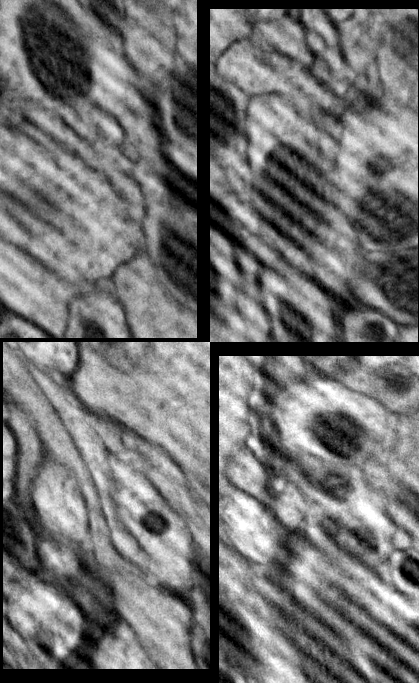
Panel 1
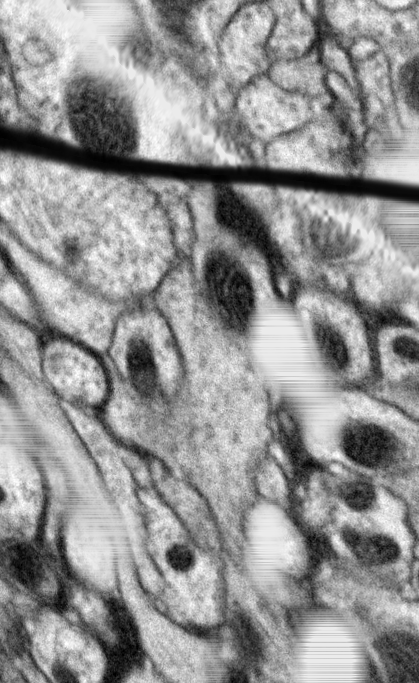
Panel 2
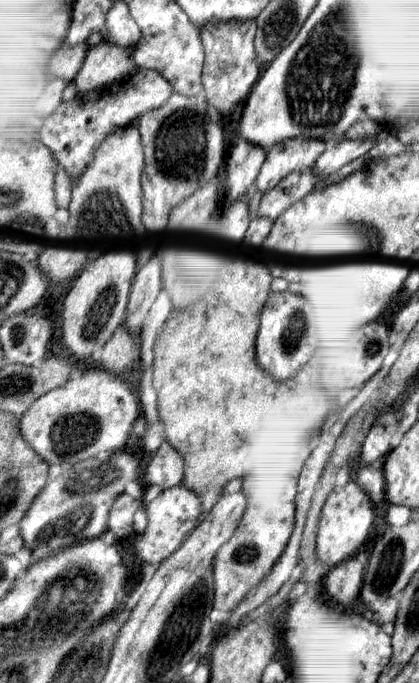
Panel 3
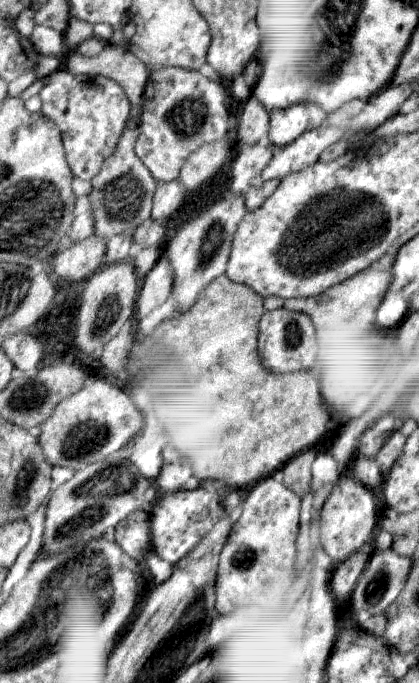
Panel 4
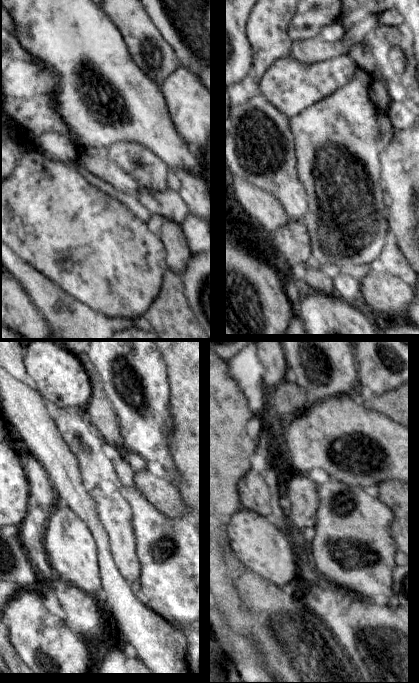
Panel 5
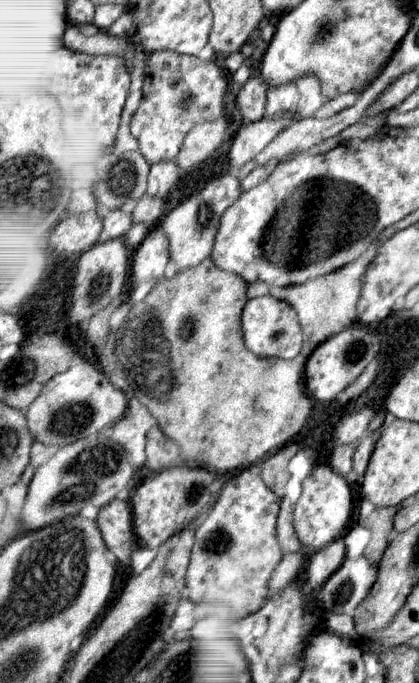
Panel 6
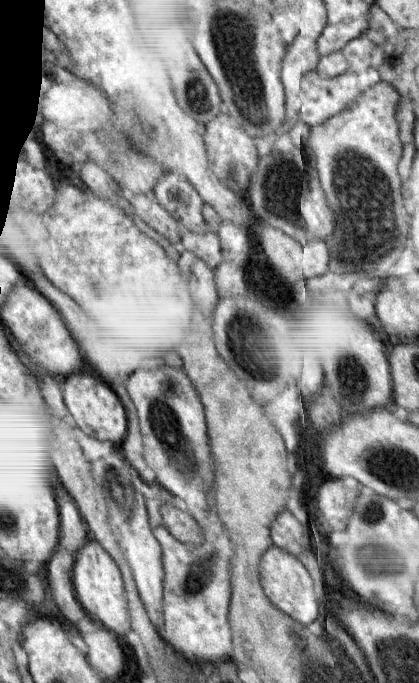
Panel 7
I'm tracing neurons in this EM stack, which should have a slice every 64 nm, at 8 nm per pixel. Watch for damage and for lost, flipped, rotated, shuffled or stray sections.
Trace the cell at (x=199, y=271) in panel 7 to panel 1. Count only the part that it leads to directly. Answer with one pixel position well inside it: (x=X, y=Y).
(x=124, y=185)

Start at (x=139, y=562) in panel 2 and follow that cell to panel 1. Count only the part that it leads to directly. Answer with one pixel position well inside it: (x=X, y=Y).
(x=70, y=409)

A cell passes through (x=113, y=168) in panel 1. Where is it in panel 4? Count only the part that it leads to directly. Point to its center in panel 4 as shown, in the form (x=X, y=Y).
(x=303, y=152)

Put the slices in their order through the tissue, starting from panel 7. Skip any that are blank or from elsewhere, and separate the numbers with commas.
7, 5, 2, 1, 3, 4, 6

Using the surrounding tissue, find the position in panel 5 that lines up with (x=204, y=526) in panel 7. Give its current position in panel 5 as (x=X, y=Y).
(x=175, y=486)

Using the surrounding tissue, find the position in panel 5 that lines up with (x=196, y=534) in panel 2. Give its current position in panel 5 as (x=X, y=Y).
(x=177, y=529)

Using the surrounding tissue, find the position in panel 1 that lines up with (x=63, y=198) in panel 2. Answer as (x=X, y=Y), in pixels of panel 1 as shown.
(x=16, y=188)

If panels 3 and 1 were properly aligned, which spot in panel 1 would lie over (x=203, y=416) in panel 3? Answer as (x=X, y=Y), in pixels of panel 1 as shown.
(x=196, y=388)

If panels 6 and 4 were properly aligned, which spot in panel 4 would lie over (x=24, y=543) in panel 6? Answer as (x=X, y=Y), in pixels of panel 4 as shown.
(x=49, y=562)

